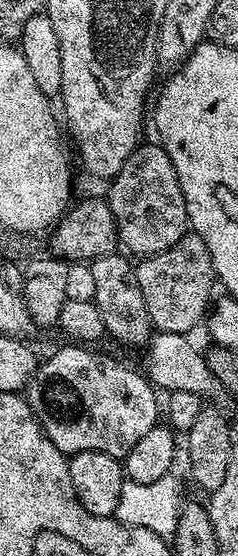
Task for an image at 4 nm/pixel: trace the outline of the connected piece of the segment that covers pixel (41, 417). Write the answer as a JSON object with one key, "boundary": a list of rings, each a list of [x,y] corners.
{"boundary":[[[69,344],[62,346],[51,358],[43,357],[38,369],[30,377],[30,384],[24,391],[26,403],[34,413],[42,431],[69,456],[95,450],[104,452],[113,458],[125,459],[126,454],[140,440],[140,436],[148,436],[148,432],[159,425],[158,398],[155,387],[145,373],[137,374],[130,366],[117,362],[110,354],[101,354],[86,344]]]}

